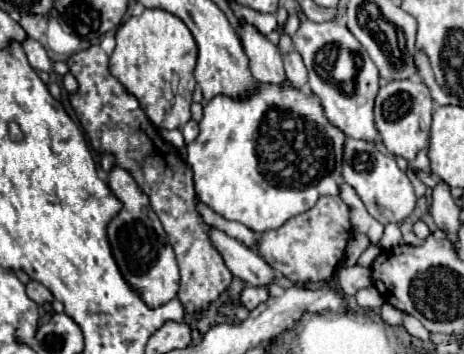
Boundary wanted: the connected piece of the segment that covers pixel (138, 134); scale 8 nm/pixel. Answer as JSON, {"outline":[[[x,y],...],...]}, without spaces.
{"outline":[[[92,46],[76,52],[66,60],[66,64],[70,74],[78,80],[78,90],[68,94],[70,106],[92,148],[100,154],[112,154],[116,164],[136,178],[140,188],[148,194],[150,204],[168,234],[168,242],[172,244],[180,266],[180,288],[176,298],[188,312],[210,306],[230,286],[234,276],[210,242],[212,226],[208,226],[196,210],[198,198],[194,194],[190,166],[180,158],[180,152],[172,144],[160,138],[156,126],[152,126],[138,100],[108,72],[108,56],[102,48]]]}

